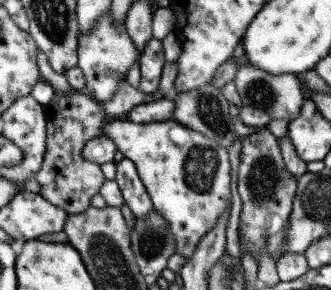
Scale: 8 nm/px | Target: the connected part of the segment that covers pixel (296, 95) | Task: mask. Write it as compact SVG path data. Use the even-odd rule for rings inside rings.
M242 64L236 68L233 83L241 105L265 110L268 115L271 115L270 119L272 120L292 121L292 119L296 119L302 102L307 99L307 89L299 75L272 75L250 64Z

